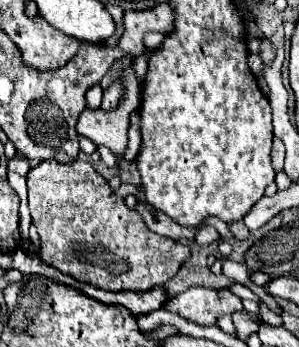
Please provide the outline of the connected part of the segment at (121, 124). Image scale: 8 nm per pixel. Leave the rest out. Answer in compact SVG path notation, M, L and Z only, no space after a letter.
M126 66L120 77L125 87L124 98L120 100L118 108L112 112L104 110L84 110L78 120L78 134L90 138L96 146L108 146L112 152L122 154L128 144L128 124L130 114L140 104L140 88L138 78L134 76L132 66Z

